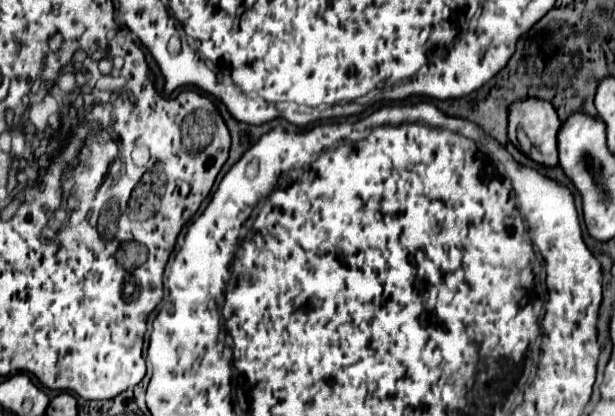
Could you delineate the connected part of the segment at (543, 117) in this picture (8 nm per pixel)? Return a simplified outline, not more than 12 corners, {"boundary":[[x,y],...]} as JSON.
{"boundary":[[524,98],[508,110],[508,136],[530,138],[528,156],[558,164],[560,120],[550,102]]}

